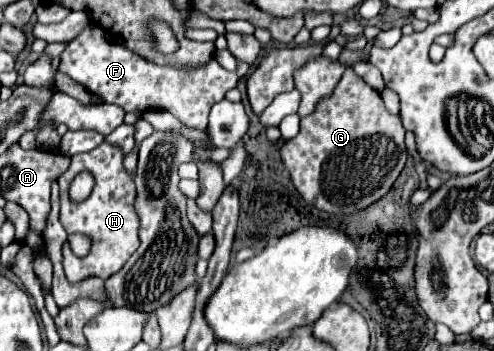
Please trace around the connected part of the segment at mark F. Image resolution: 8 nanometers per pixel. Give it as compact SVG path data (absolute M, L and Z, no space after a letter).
M89 24L83 32L79 32L73 40L65 42L65 50L61 54L59 72L67 74L75 82L83 84L91 94L99 96L105 104L115 104L125 112L151 112L151 110L167 110L177 116L183 124L195 126L199 130L207 128L207 116L215 102L221 102L225 94L237 86L239 76L235 72L227 72L215 58L207 64L199 66L159 66L149 62L129 50L123 44L111 42L107 32Z

